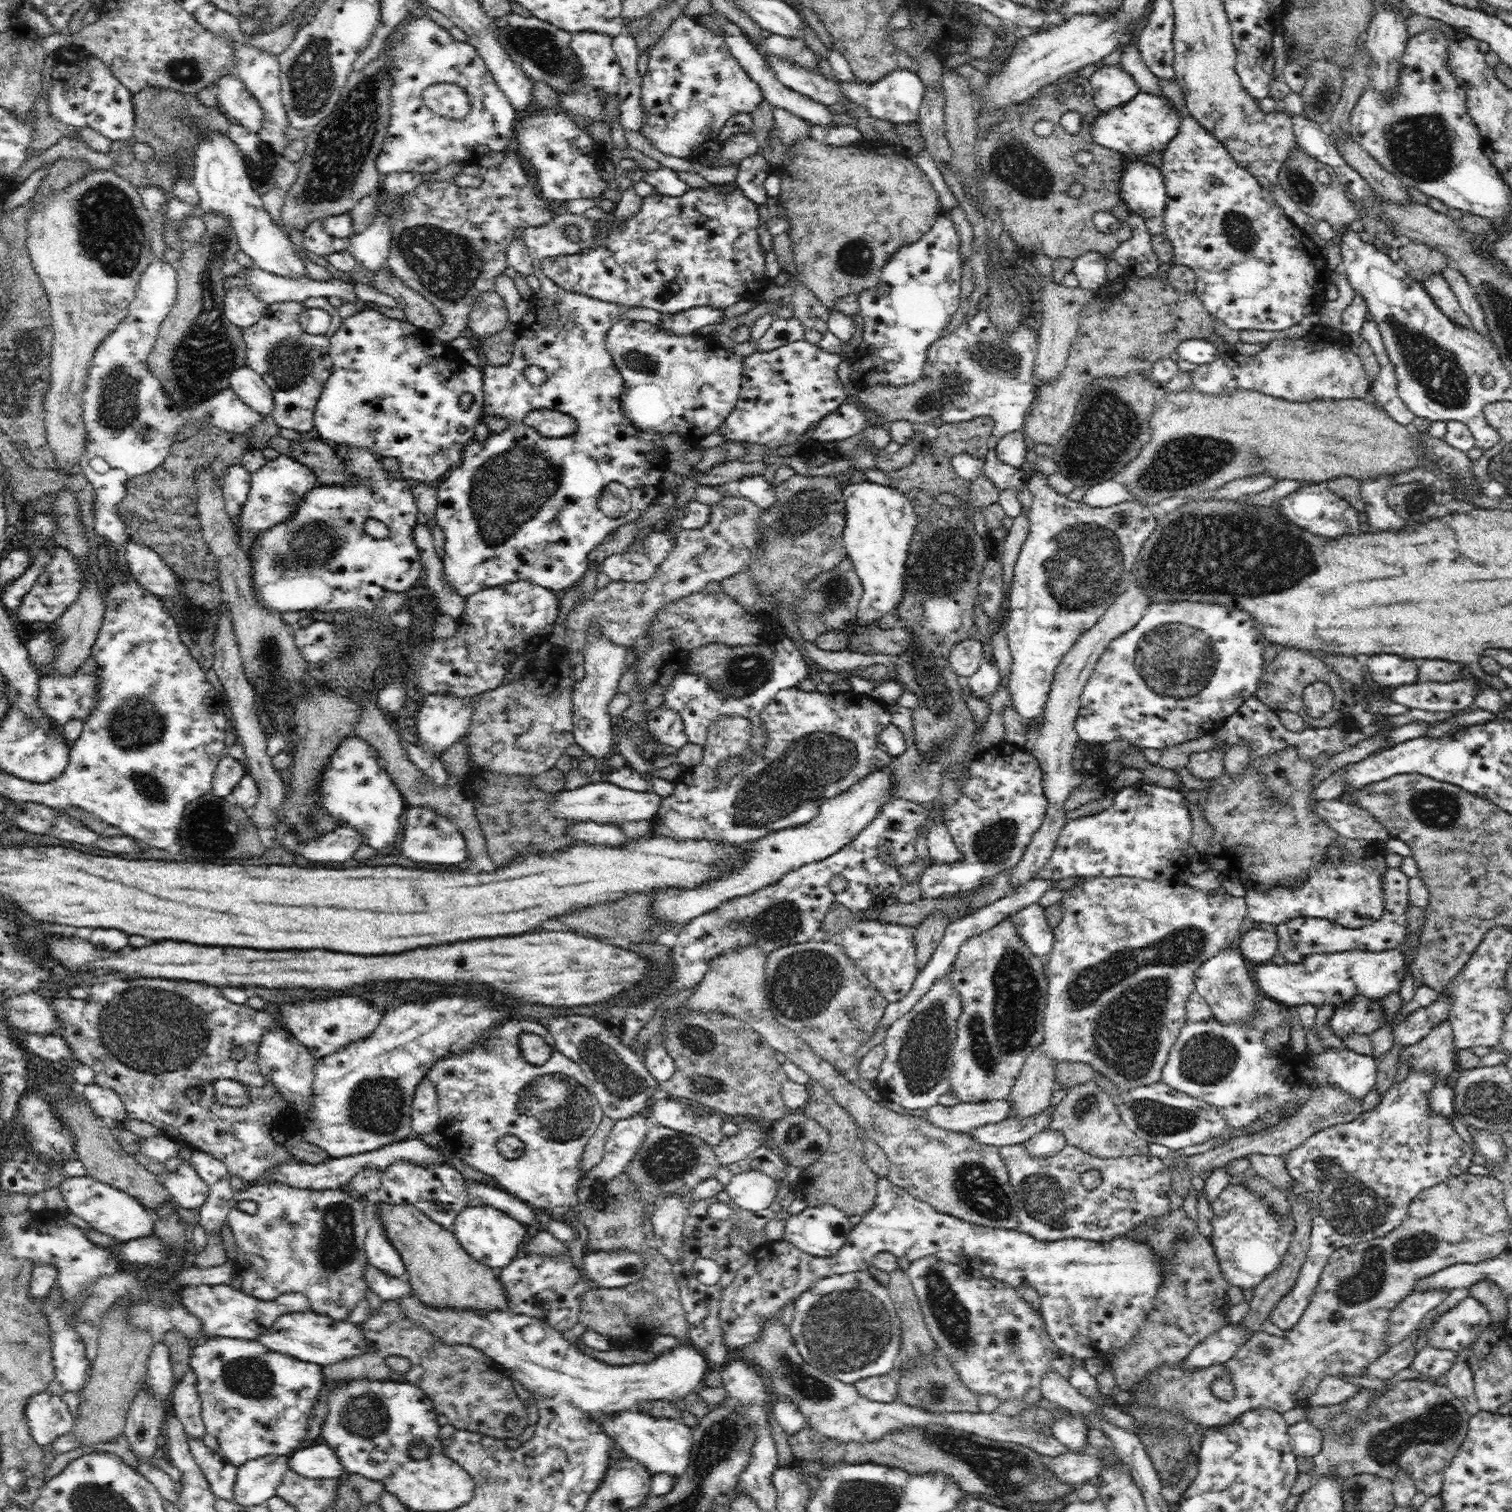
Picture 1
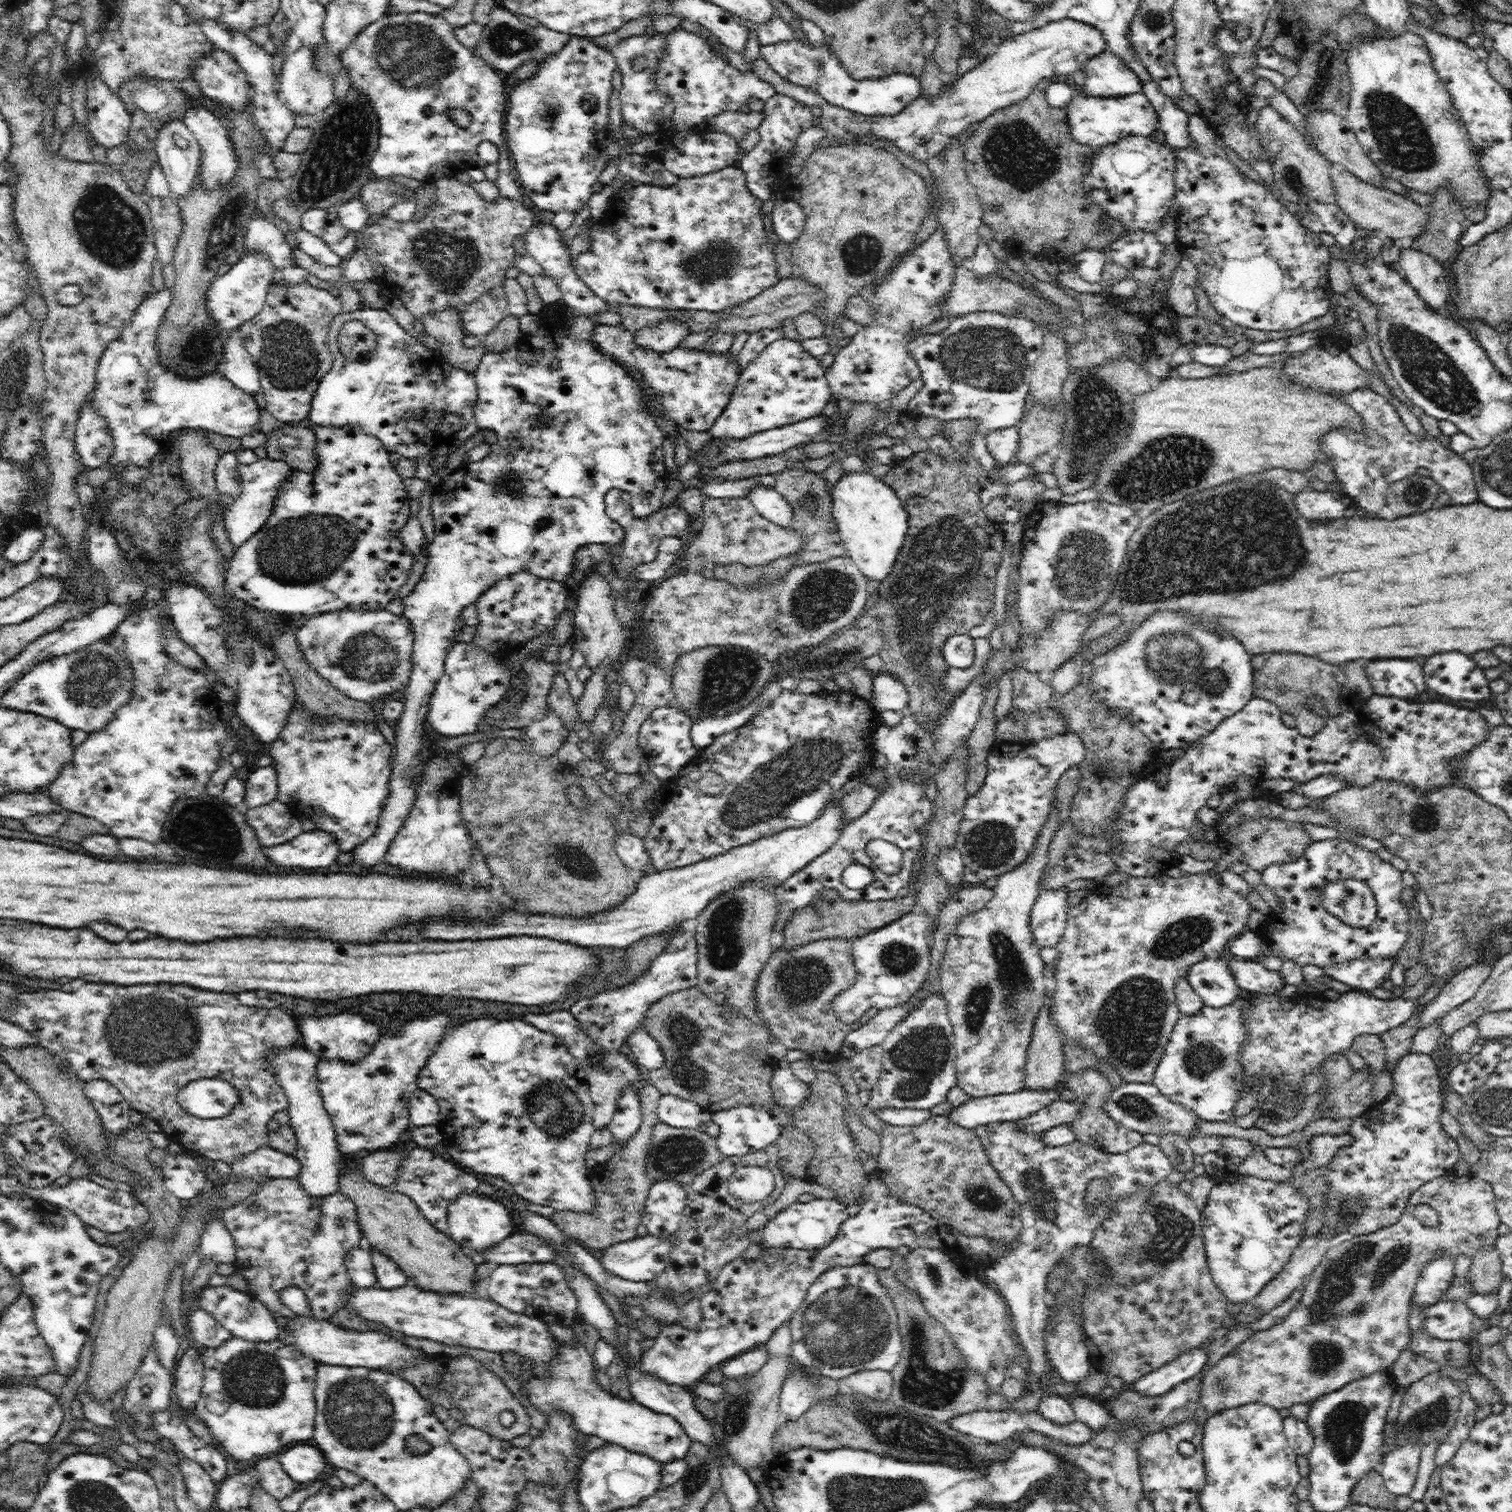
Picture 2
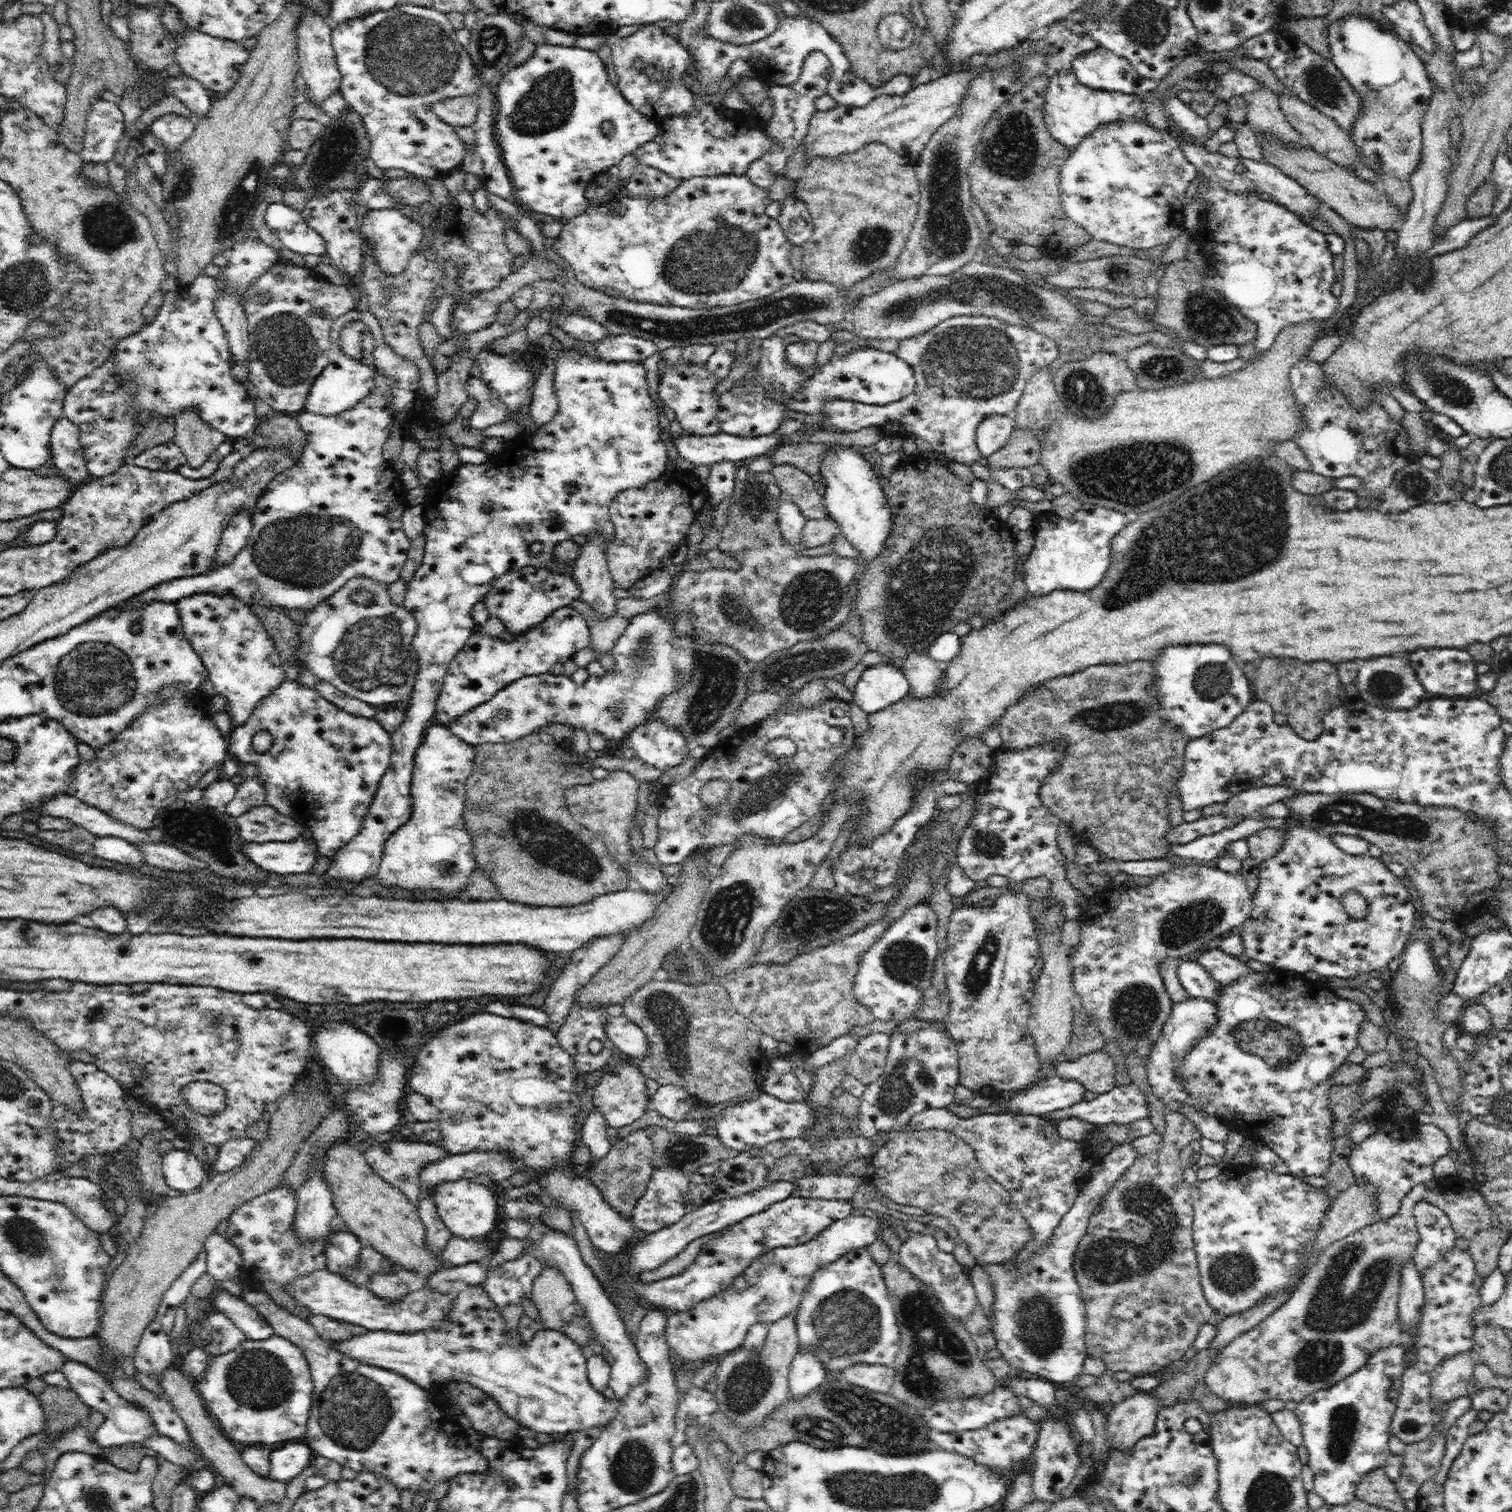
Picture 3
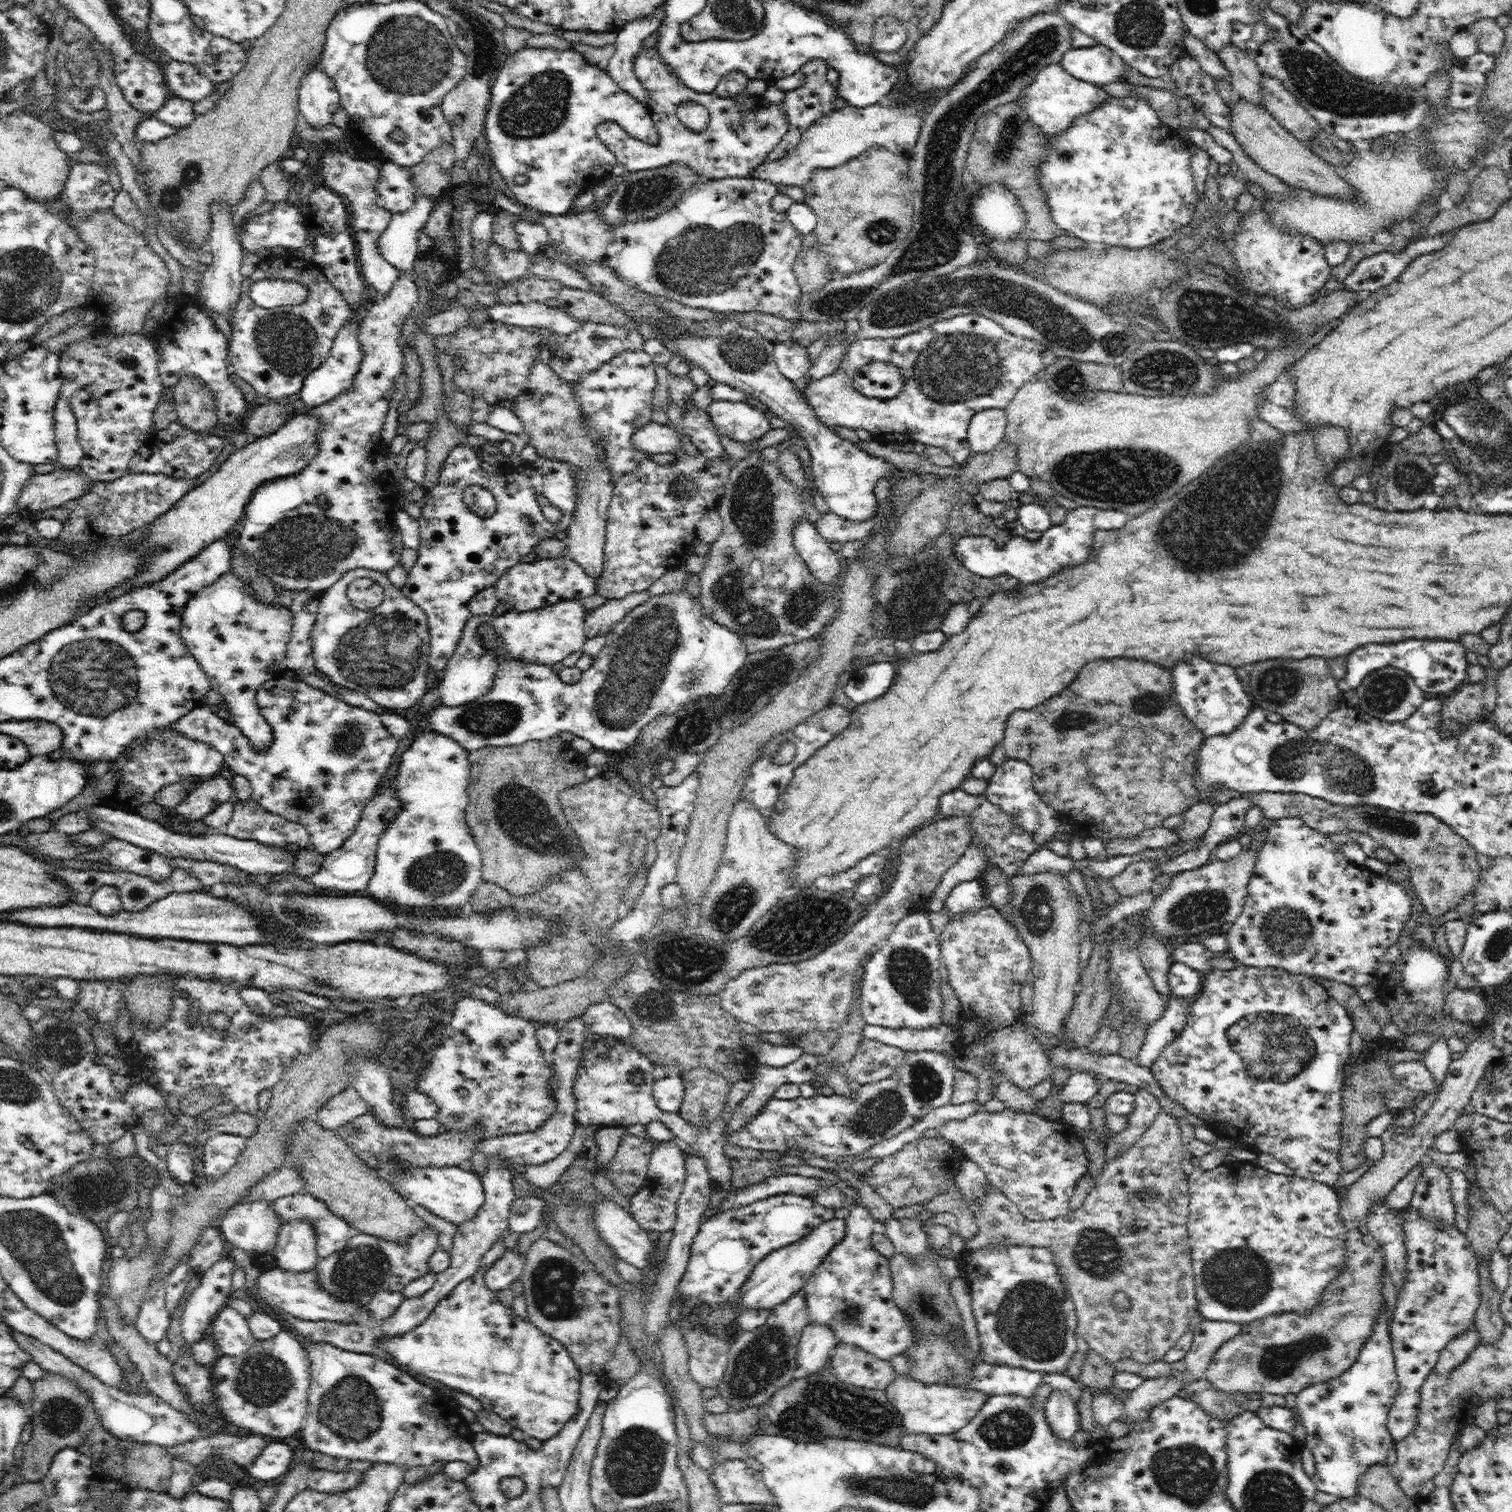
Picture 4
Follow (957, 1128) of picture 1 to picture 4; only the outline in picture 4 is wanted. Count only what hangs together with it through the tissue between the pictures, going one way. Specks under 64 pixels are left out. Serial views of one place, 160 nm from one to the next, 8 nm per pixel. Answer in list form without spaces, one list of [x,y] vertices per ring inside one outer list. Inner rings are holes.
[[[1088,1072],[1072,1073],[1068,1082],[1057,1091],[1062,1103],[1082,1103],[1088,1101],[1100,1090],[1101,1080]]]

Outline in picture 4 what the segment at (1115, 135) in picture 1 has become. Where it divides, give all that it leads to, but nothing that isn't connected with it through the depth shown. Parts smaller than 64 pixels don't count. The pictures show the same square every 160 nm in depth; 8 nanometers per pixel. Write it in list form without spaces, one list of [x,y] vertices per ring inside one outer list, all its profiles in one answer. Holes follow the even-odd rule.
[[[1050,64],[1034,76],[1034,80],[1017,97],[1019,106],[1028,114],[1031,122],[1041,128],[1045,135],[1056,137],[1066,133],[1074,119],[1093,112],[1107,100],[1107,92],[1100,85],[1072,76],[1060,64]]]

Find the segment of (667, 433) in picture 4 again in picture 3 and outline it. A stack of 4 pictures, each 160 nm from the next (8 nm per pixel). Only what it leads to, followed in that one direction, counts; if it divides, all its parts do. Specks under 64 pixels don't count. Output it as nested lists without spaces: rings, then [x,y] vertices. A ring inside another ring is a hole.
[[[774,431],[764,436],[734,436],[725,432],[713,435],[686,435],[671,438],[679,456],[691,464],[714,464],[729,460],[730,462],[749,462],[755,457],[769,455],[782,438]]]

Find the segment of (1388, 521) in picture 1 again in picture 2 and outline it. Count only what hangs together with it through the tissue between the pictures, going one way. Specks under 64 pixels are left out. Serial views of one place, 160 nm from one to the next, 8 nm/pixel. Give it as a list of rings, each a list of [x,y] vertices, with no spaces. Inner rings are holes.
[[[1368,387],[1352,390],[1350,394],[1337,394],[1333,390],[1326,393],[1346,401],[1364,421],[1362,432],[1354,432],[1349,426],[1342,426],[1322,434],[1320,438],[1320,452],[1326,455],[1328,465],[1345,487],[1345,493],[1360,508],[1378,514],[1386,504],[1388,487],[1412,476],[1418,468],[1430,470],[1434,482],[1452,498],[1452,504],[1470,504],[1478,500],[1474,471],[1470,463],[1464,460],[1463,454],[1454,452],[1430,435],[1418,437],[1412,434],[1385,396]]]

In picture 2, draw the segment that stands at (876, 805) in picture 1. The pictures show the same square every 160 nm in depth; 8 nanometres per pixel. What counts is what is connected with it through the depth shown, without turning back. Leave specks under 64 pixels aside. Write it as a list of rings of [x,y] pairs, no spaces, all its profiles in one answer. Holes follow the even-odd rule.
[[[829,801],[822,814],[810,824],[794,827],[754,840],[750,844],[731,848],[720,855],[712,856],[696,864],[665,871],[650,870],[644,876],[638,877],[636,890],[616,908],[596,912],[590,918],[577,916],[534,916],[534,914],[520,914],[516,910],[508,910],[502,914],[494,924],[464,924],[464,922],[428,922],[422,926],[398,926],[392,936],[398,938],[434,938],[434,940],[486,940],[486,938],[502,938],[502,936],[548,936],[552,940],[566,940],[578,946],[614,947],[626,949],[630,944],[656,934],[666,934],[674,926],[685,920],[702,914],[702,910],[722,892],[728,892],[744,882],[765,882],[771,886],[780,886],[795,872],[802,870],[814,858],[830,850],[838,840],[844,826],[848,822],[842,821],[842,805]]]

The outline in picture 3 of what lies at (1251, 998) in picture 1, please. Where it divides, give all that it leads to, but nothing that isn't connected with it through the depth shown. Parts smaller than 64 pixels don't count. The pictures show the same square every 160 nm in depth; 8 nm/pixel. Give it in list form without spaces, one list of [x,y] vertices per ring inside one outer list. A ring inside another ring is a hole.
[[[1179,961],[1178,980],[1186,989],[1188,996],[1192,998],[1204,998],[1215,1002],[1218,998],[1218,990],[1221,984],[1214,980],[1214,977],[1198,964],[1198,961]]]

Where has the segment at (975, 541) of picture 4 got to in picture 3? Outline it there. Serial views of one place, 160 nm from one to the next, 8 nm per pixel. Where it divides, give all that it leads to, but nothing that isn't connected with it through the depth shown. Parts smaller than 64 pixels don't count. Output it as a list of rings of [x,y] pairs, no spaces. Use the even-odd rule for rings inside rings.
[[[1082,503],[1069,519],[1050,510],[1034,514],[1033,522],[1035,543],[1022,562],[1022,573],[1026,589],[1036,598],[1054,590],[1086,592],[1098,586],[1110,566],[1112,538],[1128,523],[1125,513],[1090,503]]]

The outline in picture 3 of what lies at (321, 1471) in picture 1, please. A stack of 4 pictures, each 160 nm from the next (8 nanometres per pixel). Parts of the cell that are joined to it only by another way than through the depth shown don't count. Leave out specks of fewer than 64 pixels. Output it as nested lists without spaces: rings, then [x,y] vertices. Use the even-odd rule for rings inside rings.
[[[286,1442],[279,1448],[272,1447],[268,1466],[269,1478],[286,1483],[309,1466],[313,1456],[314,1452],[306,1442]]]

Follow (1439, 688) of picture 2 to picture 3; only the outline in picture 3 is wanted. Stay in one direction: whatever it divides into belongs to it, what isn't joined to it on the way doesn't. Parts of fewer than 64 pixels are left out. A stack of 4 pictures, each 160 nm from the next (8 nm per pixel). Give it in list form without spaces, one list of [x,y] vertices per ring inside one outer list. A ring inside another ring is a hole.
[[[1430,648],[1430,650],[1416,650],[1410,656],[1410,665],[1416,672],[1418,681],[1423,686],[1425,692],[1440,697],[1461,698],[1470,696],[1478,690],[1478,673],[1473,657],[1466,650],[1458,648]]]

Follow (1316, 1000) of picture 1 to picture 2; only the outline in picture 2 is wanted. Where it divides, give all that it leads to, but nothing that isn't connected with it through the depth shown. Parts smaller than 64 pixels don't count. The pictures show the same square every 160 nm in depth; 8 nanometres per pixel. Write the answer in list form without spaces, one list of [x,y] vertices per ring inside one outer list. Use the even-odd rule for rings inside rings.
[[[1234,957],[1228,962],[1228,967],[1238,987],[1244,992],[1274,994],[1280,992],[1286,984],[1280,971],[1265,968],[1260,960],[1250,961]],[[1360,957],[1347,960],[1346,963],[1332,963],[1323,968],[1323,974],[1331,976],[1338,982],[1343,982],[1360,991],[1372,991],[1381,987],[1390,978],[1394,957],[1378,957],[1370,959]]]

